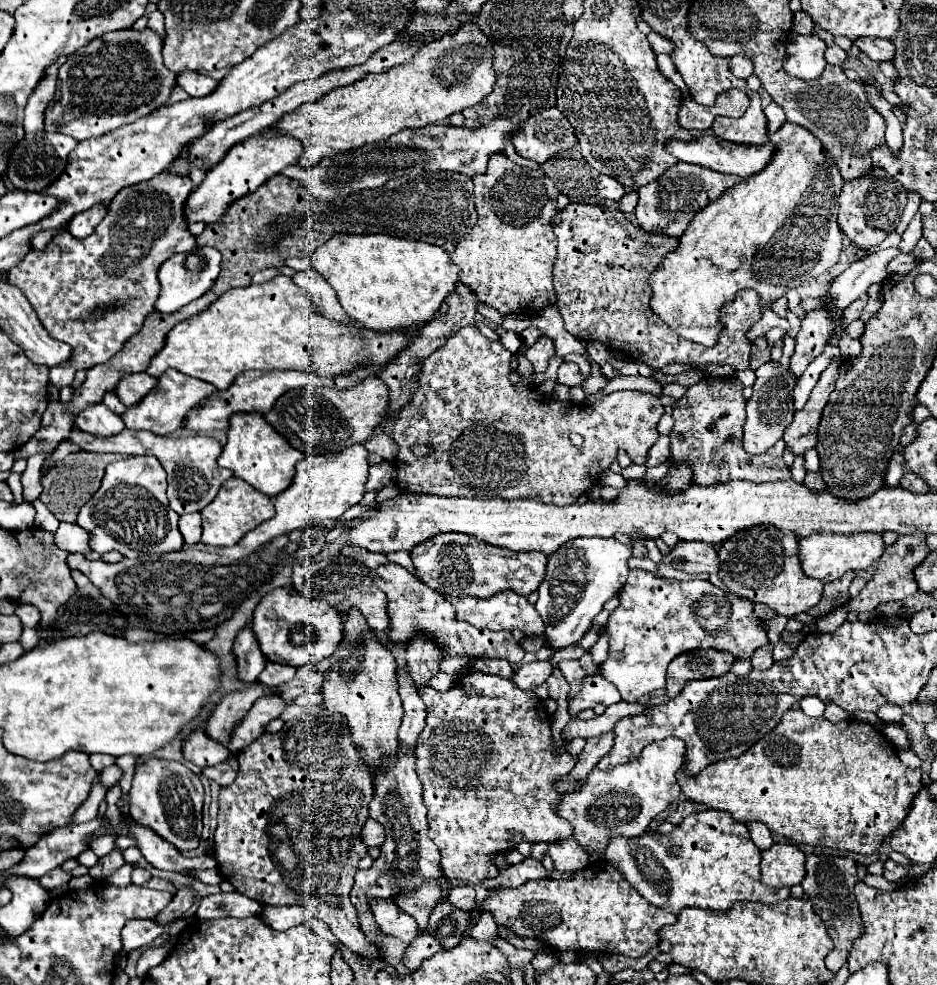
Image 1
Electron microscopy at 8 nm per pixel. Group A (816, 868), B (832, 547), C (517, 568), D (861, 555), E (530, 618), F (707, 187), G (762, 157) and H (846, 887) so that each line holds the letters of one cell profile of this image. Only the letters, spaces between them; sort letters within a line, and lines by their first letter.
A H
B D
C
E
F
G

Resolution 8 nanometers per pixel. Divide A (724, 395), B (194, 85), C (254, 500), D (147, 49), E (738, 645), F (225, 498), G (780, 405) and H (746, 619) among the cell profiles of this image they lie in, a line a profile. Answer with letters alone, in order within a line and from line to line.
A
B
C F
D
E H
G

